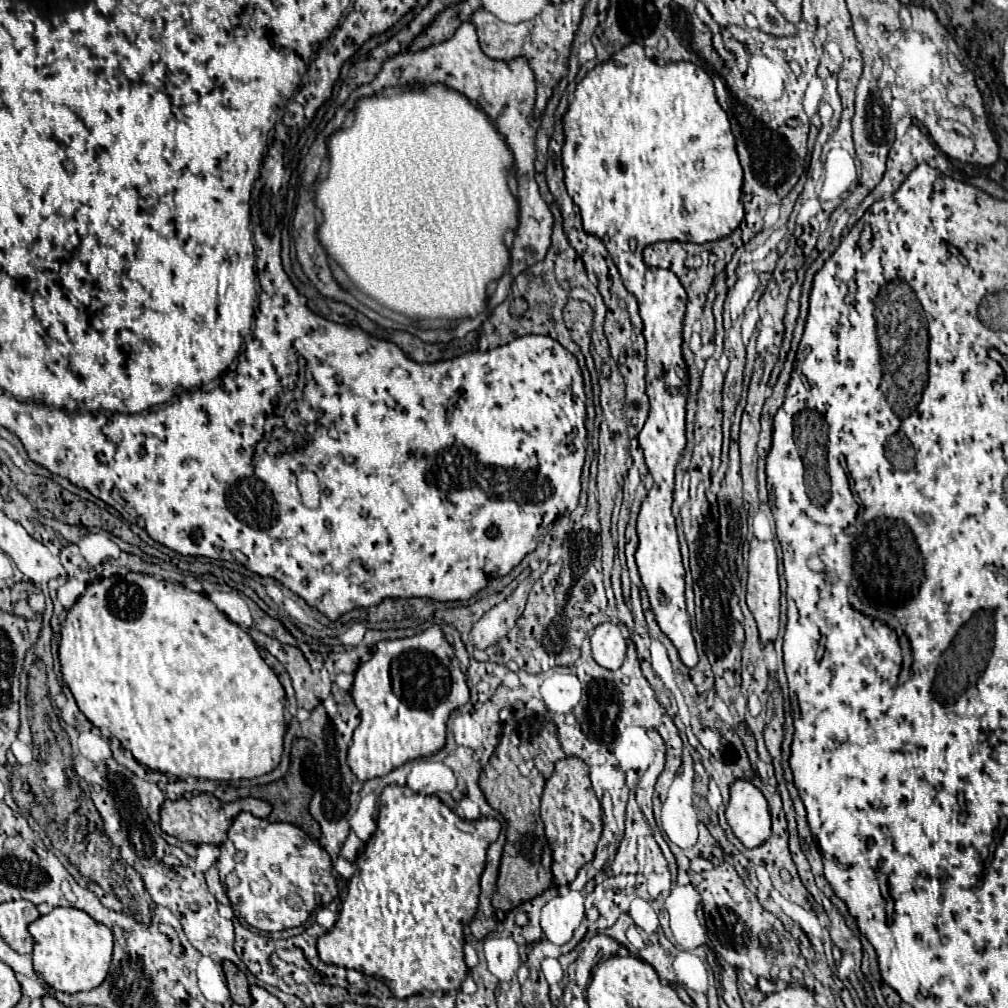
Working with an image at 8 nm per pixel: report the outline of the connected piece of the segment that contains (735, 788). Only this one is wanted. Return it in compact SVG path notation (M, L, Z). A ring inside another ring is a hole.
M749 780L731 784L727 824L745 848L757 848L771 836L771 814L765 796Z

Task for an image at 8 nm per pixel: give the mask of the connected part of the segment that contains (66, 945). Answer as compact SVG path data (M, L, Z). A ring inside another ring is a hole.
M53 908L29 924L33 936L33 970L51 988L67 994L97 988L109 970L113 934L103 924L97 924L89 914L77 908Z

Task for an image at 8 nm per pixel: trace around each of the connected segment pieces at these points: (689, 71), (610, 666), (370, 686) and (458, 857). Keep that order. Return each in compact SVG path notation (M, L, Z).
M629 44L625 46L623 50L619 50L617 54L613 54L607 62L595 66L593 70L587 72L587 76L577 84L575 92L573 92L573 100L569 102L569 108L563 116L563 132L565 132L565 144L563 144L563 166L565 166L565 184L567 184L567 192L569 196L573 198L573 202L579 206L579 212L581 212L581 220L583 220L583 228L587 234L591 236L597 236L609 256L613 258L615 266L619 268L621 272L621 278L623 278L623 284L625 288L637 298L639 302L639 312L641 312L641 318L643 318L643 334L645 334L645 340L647 340L647 396L649 396L649 402L651 402L651 408L649 408L649 416L645 420L645 426L643 426L641 432L639 432L639 444L645 452L645 462L649 466L649 472L655 480L653 488L649 490L643 506L641 506L641 512L639 512L639 518L637 518L637 534L639 534L639 548L637 548L637 566L639 566L639 574L641 574L641 580L643 580L643 586L649 594L649 600L651 600L651 610L657 618L657 624L659 628L663 630L665 636L669 636L669 640L675 644L675 648L679 650L679 656L683 660L685 666L693 668L697 662L699 662L699 656L697 656L697 650L695 650L695 640L693 640L693 634L691 634L691 622L689 622L689 614L687 614L687 608L685 608L685 568L683 568L683 562L681 562L681 552L679 552L679 540L677 540L677 528L675 528L675 518L671 514L671 502L673 502L673 478L675 478L675 466L679 464L681 460L681 454L685 450L685 404L687 404L687 374L685 374L685 360L683 360L683 354L681 354L681 344L683 344L683 316L685 316L685 300L687 300L687 294L685 294L685 288L683 284L679 282L679 278L673 274L673 272L667 272L667 270L661 270L661 268L649 268L645 266L643 262L643 248L647 244L653 244L657 240L685 240L685 242L697 242L697 244L705 244L705 242L711 242L711 240L719 240L719 238L725 238L729 236L743 220L743 204L741 204L741 184L743 184L743 168L739 164L739 158L737 158L737 152L735 152L735 140L733 140L733 134L731 134L731 128L729 128L729 118L725 114L725 110L719 106L717 98L715 98L715 90L713 90L713 82L711 78L707 76L707 72L699 66L695 66L693 62L671 62L671 64L657 64L653 60L649 60L643 52L643 46L639 44Z
M607 622L593 630L591 648L593 648L593 658L599 666L607 670L617 670L625 660L627 644L625 638L621 636L619 626Z
M431 626L429 630L411 638L381 640L371 660L361 664L355 672L351 696L355 700L355 706L361 710L361 724L355 728L347 762L351 772L365 782L377 776L385 776L409 760L433 756L435 752L439 752L445 746L447 718L455 708L467 704L469 688L453 646L445 640L439 626Z
M385 786L379 798L377 832L355 860L357 870L349 880L349 892L335 926L317 942L321 960L383 980L401 1000L425 990L459 990L469 972L463 960L463 930L477 912L485 852L497 840L499 830L501 824L494 818L463 820L437 796L421 796L407 786Z

